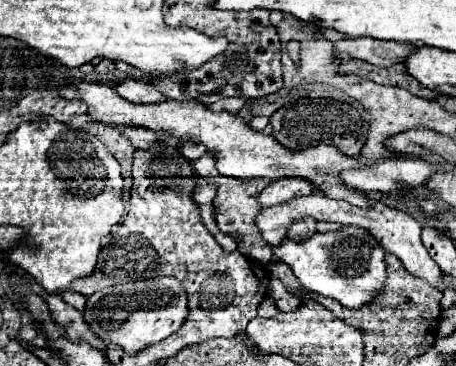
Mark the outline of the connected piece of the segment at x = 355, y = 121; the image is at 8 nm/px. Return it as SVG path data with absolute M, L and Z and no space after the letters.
M301 98L295 102L289 102L289 106L279 108L271 116L273 136L277 142L281 142L287 148L299 150L309 146L309 134L333 134L333 144L347 156L357 158L365 138L367 138L367 122L361 118L361 114L343 100L333 98Z

